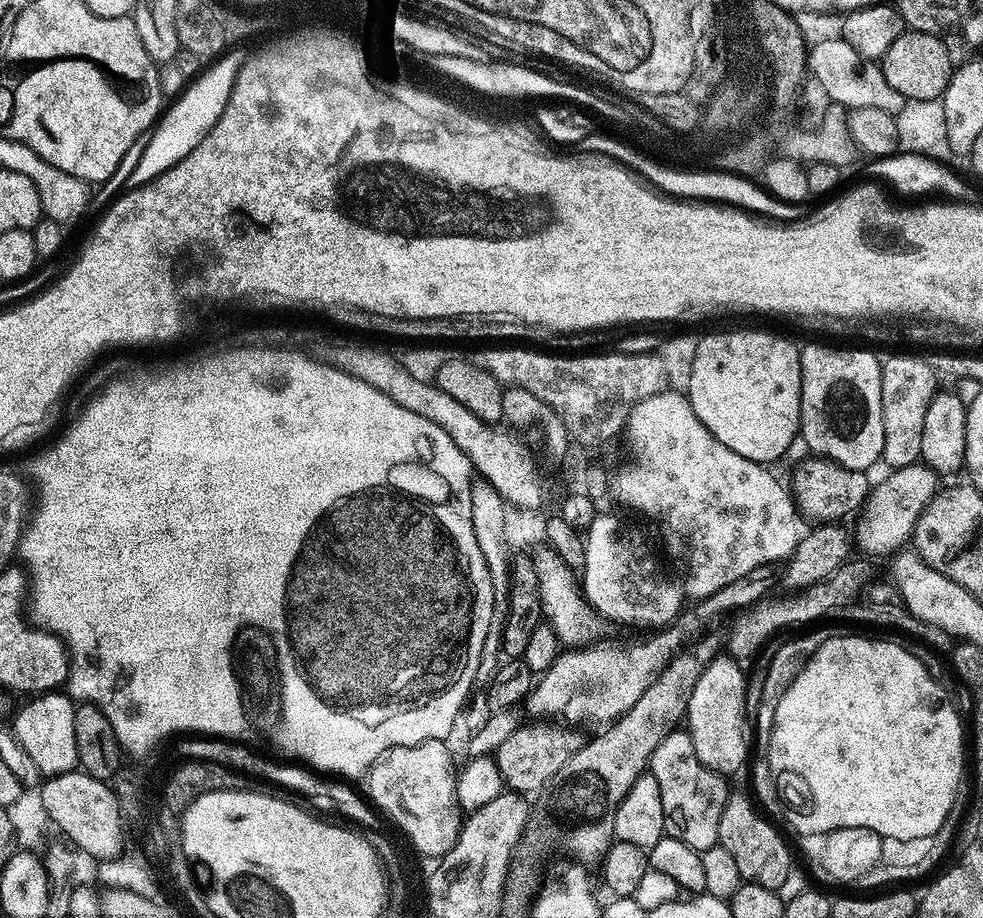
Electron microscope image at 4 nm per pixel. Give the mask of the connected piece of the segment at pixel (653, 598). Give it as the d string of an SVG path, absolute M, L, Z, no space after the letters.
M601 511L596 515L594 522L586 529L584 549L586 562L582 573L582 591L605 621L629 624L632 628L648 628L644 630L660 630L681 615L680 603L684 596L679 586L656 572L655 558L647 556L643 546L635 544L624 533L614 513Z

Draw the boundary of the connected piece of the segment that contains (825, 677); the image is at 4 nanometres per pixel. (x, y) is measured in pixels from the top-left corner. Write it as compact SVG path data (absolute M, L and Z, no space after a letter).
M829 635L826 642L818 646L814 658L806 662L802 674L794 678L790 690L782 694L778 710L774 710L774 730L770 734L768 768L774 774L780 799L788 804L788 820L797 833L820 832L820 828L840 828L840 824L868 824L868 828L880 828L888 836L913 836L917 842L924 832L932 832L936 824L949 823L948 815L956 804L960 792L960 779L964 776L964 752L966 756L966 724L961 713L952 702L949 689L936 681L937 677L916 656L910 647L903 648L892 640L871 640L868 636Z

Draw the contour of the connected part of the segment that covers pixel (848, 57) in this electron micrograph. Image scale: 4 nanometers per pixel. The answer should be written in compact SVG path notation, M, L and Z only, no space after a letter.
M842 38L836 40L820 40L811 45L808 54L808 72L820 83L820 88L833 104L841 104L846 110L858 107L873 107L891 114L900 112L905 104L905 98L886 82L886 74L879 63L866 60Z

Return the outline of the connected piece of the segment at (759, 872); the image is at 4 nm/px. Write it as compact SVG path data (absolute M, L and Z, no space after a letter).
M733 791L729 795L726 806L722 810L722 822L718 822L719 844L734 858L741 881L774 890L782 886L782 882L786 882L786 874L790 874L794 866L792 852L788 849L787 842L776 833L775 826L759 816L761 813L753 797L745 792Z

